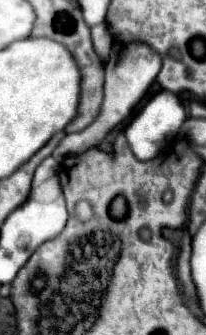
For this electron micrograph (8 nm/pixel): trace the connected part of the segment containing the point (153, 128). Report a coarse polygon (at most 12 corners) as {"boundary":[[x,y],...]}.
{"boundary":[[161,90],[123,128],[135,158],[153,160],[185,108]]}

